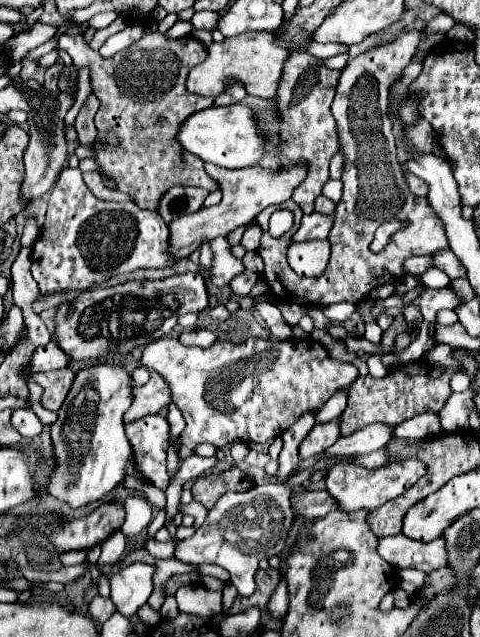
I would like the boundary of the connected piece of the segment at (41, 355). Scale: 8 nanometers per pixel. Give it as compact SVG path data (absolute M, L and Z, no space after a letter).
M51 341L45 347L39 347L35 351L33 361L31 361L31 369L33 371L63 369L63 367L69 367L69 361L71 361L71 357L55 341Z

